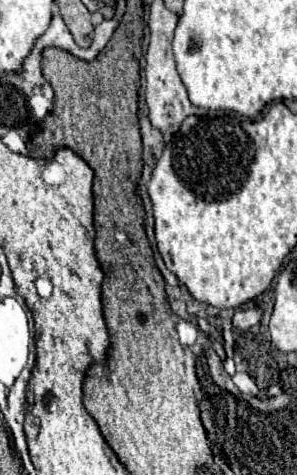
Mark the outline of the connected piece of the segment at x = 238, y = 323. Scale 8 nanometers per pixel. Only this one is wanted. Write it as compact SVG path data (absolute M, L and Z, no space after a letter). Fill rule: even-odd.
M250 307L250 309L236 309L234 317L232 317L232 323L236 329L250 329L254 325L260 325L262 321L262 315L264 315L264 309L262 307Z

